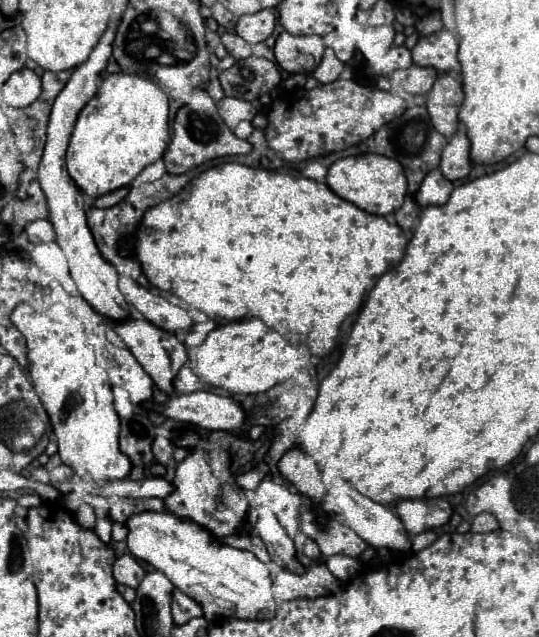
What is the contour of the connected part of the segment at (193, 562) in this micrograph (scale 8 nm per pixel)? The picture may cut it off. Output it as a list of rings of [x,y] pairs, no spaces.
[[[166,510],[134,514],[128,518],[126,526],[130,530],[126,538],[130,554],[164,572],[178,590],[194,598],[202,606],[206,620],[266,620],[276,614],[278,606],[272,596],[272,576],[268,566],[252,552],[220,544],[208,530],[190,520],[180,520]]]

